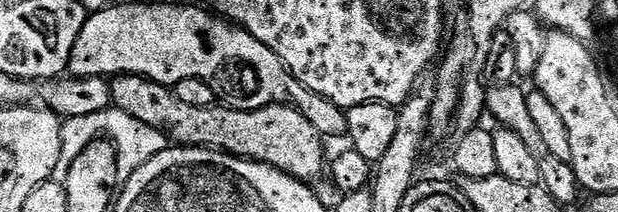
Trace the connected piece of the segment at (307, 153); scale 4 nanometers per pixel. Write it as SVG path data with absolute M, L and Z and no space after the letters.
M116 75L109 80L109 85L113 106L123 111L127 120L144 121L144 125L167 132L171 144L209 147L211 151L224 151L237 159L267 163L293 179L303 181L314 181L310 179L320 178L327 170L328 155L326 159L323 135L295 107L275 105L255 111L237 111L235 107L225 105L184 105L167 84L153 83L143 75Z

